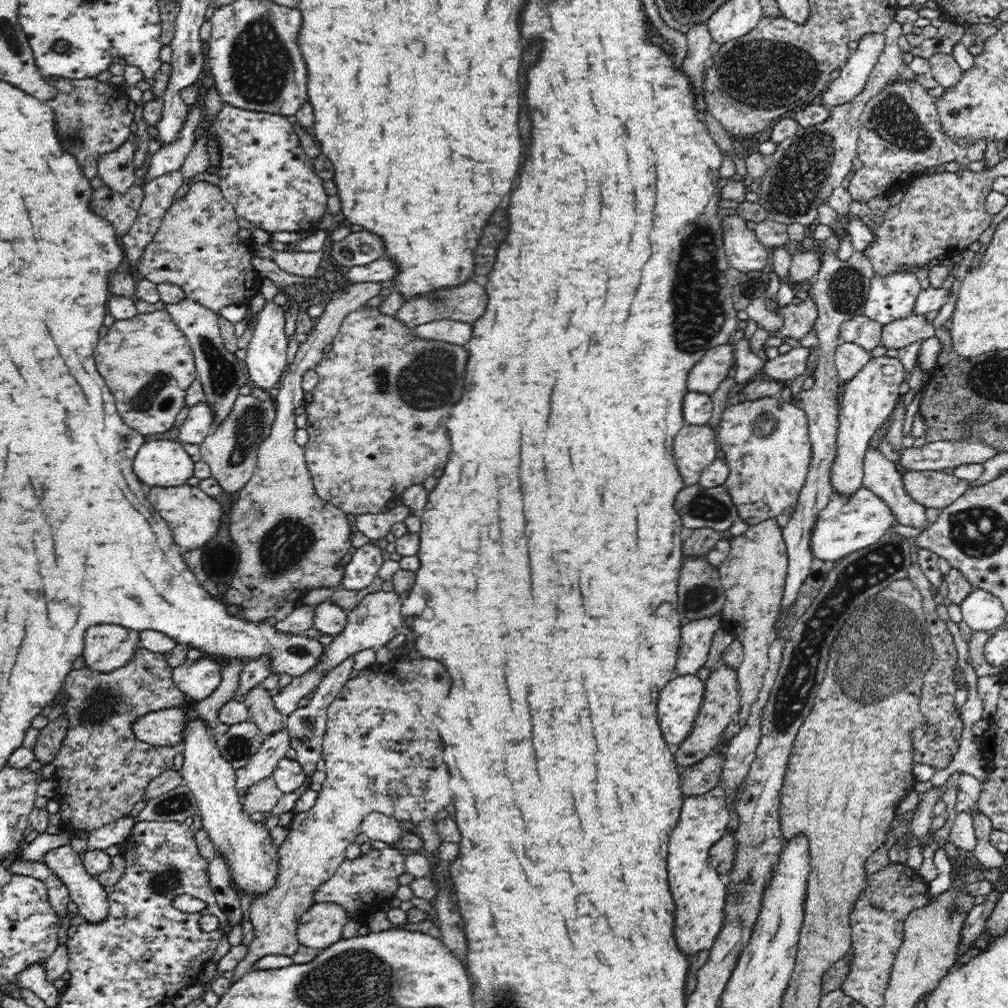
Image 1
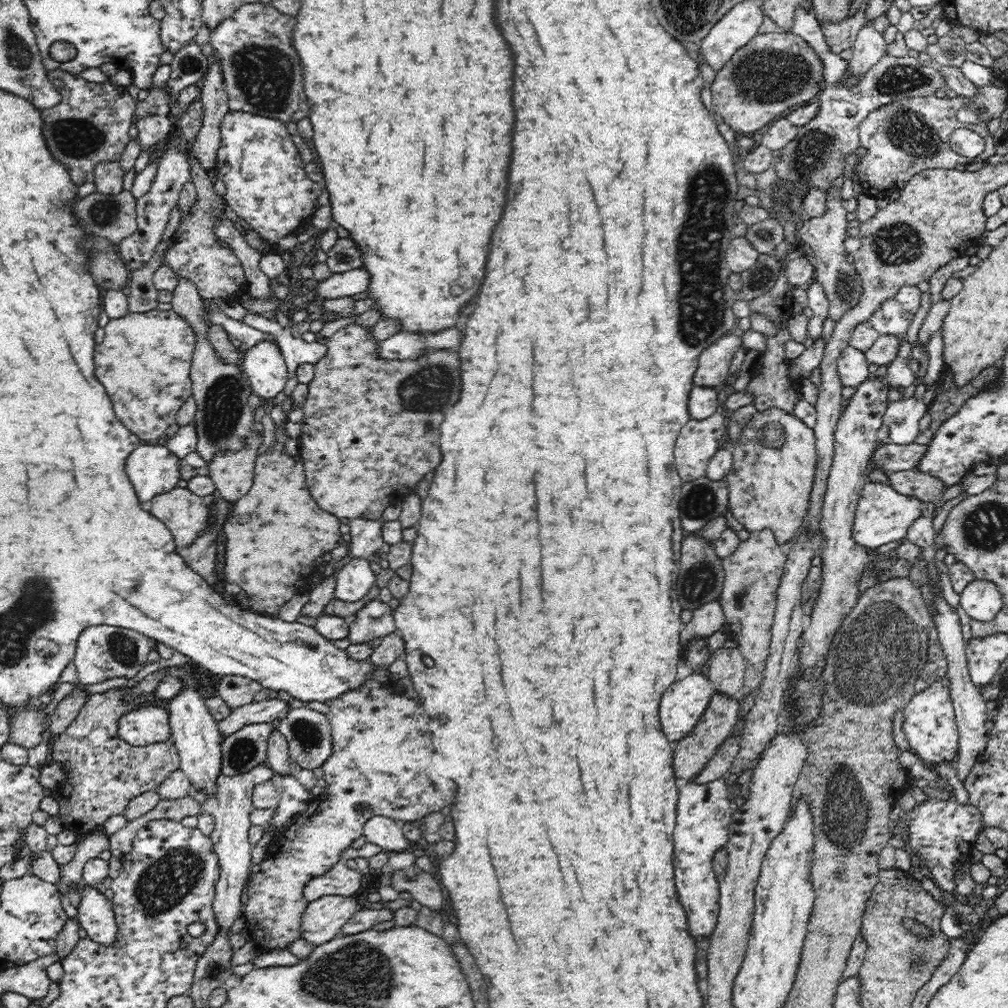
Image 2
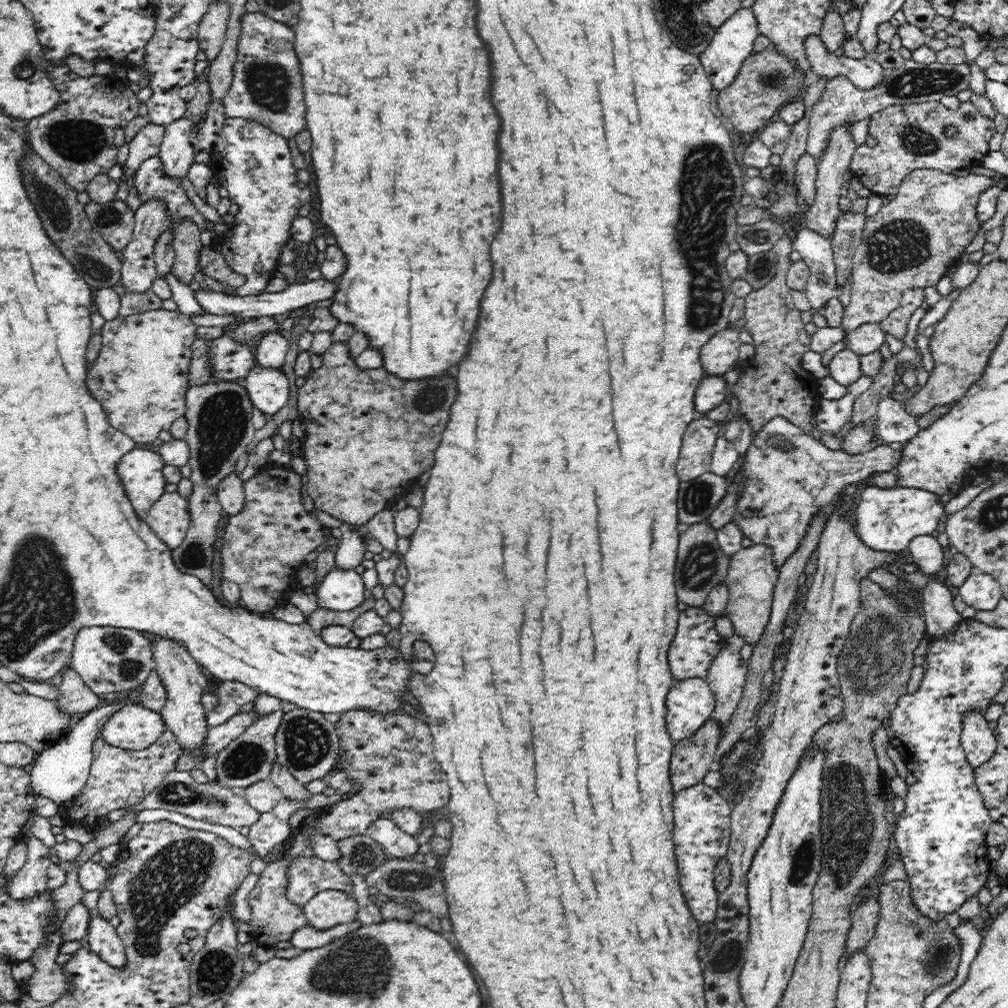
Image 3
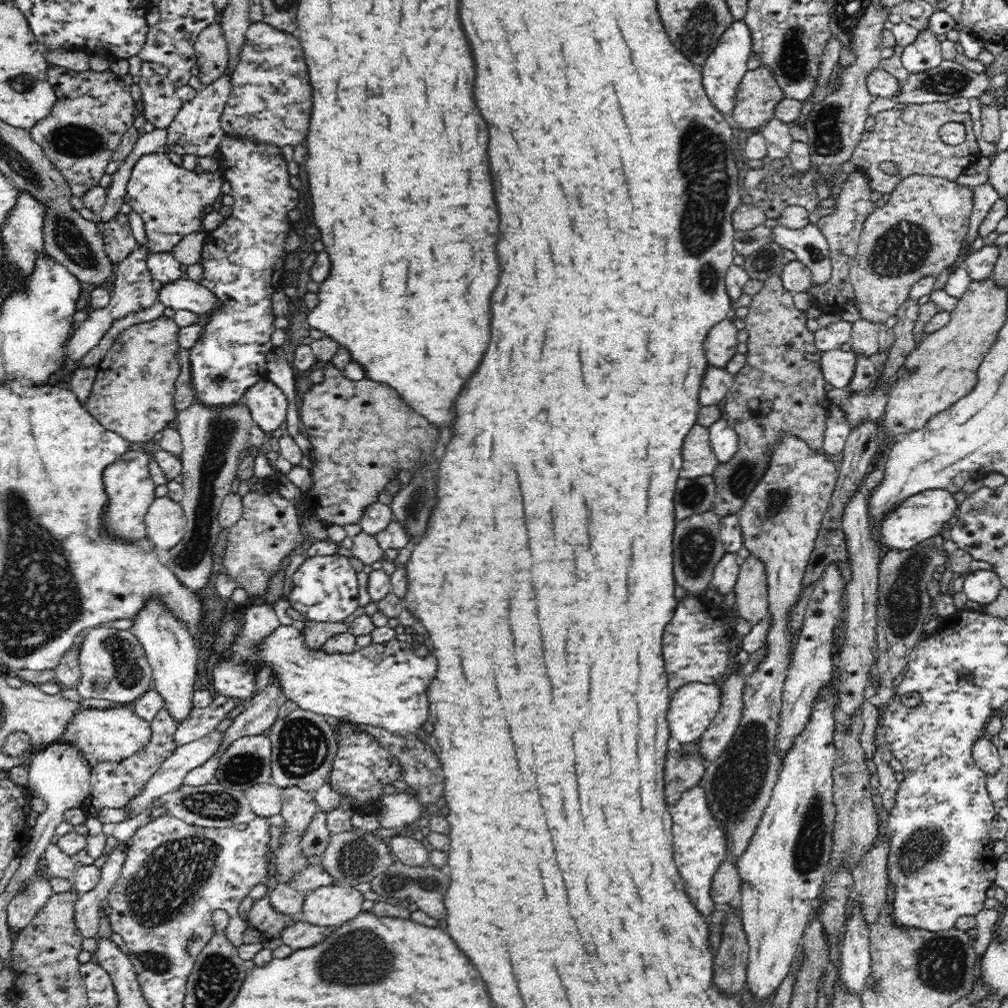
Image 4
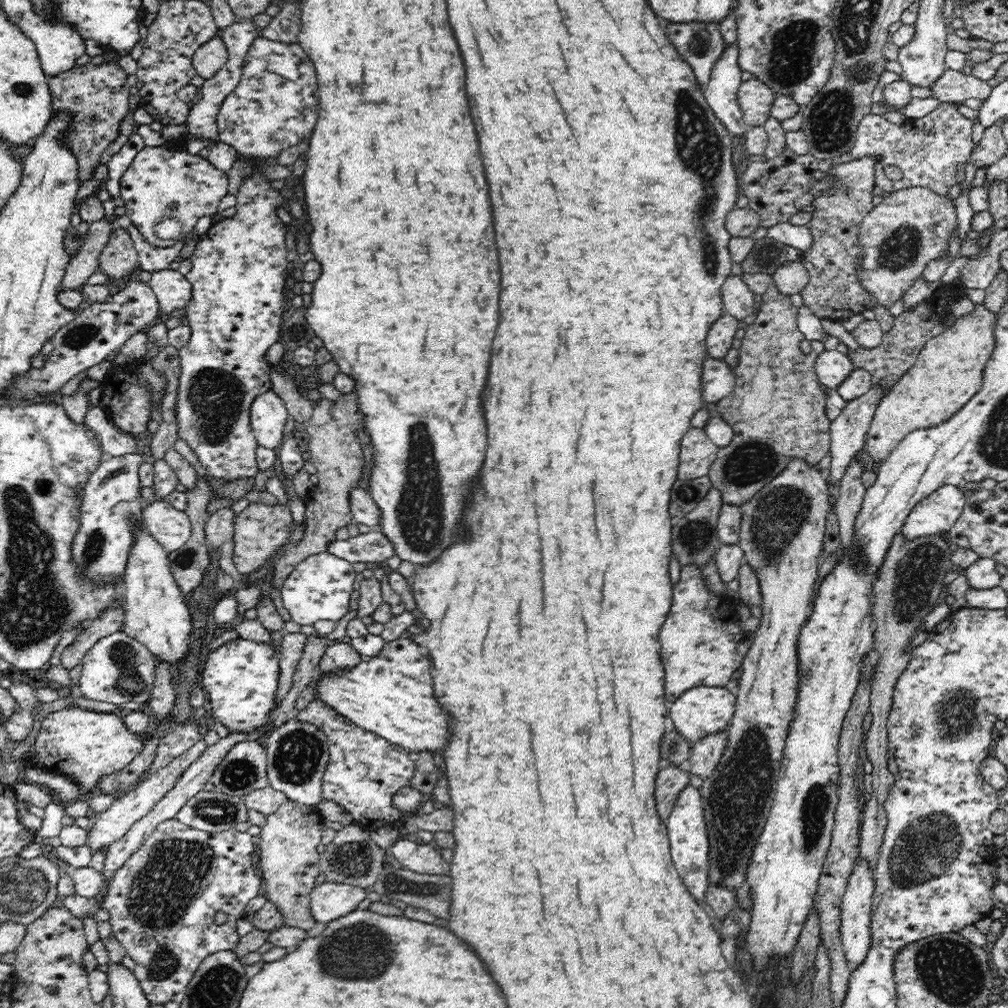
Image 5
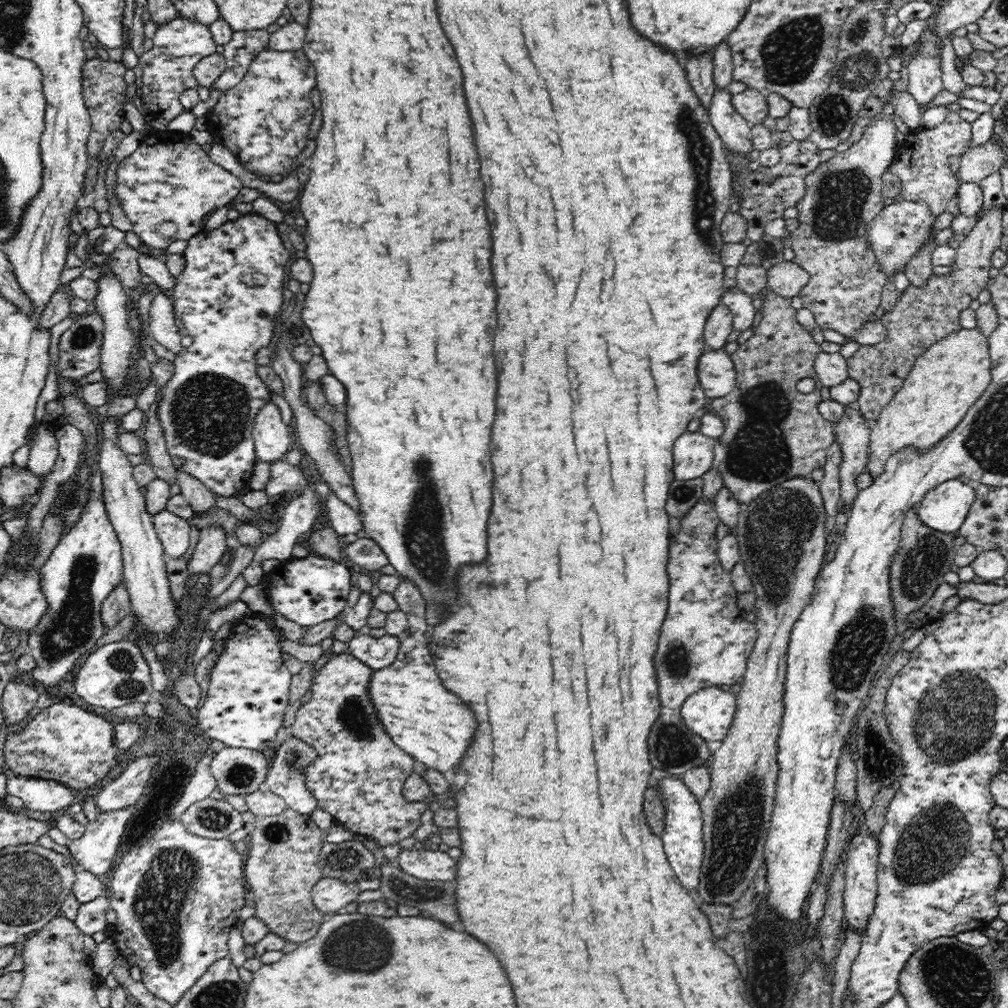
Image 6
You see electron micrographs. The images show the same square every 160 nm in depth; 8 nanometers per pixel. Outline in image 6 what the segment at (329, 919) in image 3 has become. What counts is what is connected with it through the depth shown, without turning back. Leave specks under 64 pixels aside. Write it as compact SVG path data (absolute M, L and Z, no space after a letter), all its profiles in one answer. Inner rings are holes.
M324 876L311 890L313 903L326 916L356 901L358 894L360 894L360 888L355 882Z

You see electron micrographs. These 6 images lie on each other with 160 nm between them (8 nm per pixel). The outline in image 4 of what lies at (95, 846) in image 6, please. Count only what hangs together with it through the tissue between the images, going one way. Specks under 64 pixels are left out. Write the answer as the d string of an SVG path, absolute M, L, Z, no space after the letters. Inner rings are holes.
M213 731L198 740L176 747L176 750L168 756L162 763L162 766L150 777L150 780L144 785L144 788L140 789L132 800L122 808L122 811L126 813L124 821L150 810L152 806L154 806L154 802L158 802L162 796L166 796L166 794L170 794L170 792L174 792L176 789L180 788L189 770L198 768L198 766L204 764L210 756L216 754L220 740L222 740L222 733Z

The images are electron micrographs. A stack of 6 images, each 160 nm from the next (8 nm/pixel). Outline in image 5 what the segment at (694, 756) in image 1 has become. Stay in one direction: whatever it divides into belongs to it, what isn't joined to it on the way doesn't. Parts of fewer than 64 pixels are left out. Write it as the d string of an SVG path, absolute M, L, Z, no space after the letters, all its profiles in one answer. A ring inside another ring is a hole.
M672 765L662 766L657 774L654 801L656 801L656 813L664 823L672 812L680 791L689 786L689 773L681 767Z

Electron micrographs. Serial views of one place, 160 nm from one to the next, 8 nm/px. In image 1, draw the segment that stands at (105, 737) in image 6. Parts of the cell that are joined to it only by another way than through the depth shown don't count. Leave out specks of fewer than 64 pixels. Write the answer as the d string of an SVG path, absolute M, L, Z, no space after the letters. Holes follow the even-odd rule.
M175 707L150 712L133 722L134 737L152 746L172 746L182 741L187 724L186 710Z

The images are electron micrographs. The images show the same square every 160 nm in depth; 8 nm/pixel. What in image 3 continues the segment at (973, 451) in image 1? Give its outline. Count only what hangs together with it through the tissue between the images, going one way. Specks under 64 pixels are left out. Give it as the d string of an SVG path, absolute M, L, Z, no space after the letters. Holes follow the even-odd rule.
M781 416L772 417L751 441L743 462L747 485L738 499L733 522L754 545L770 547L778 572L800 548L811 520L838 492L870 474L891 471L902 460L898 447L891 444L880 443L858 454L830 449Z

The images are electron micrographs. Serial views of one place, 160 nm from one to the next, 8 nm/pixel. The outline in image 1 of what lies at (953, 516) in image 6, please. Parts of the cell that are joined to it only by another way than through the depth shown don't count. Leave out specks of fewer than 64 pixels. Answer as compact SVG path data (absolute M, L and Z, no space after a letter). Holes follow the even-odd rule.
M862 486L847 499L833 493L826 508L820 512L811 536L813 555L825 561L843 559L850 553L876 544L896 524L897 518L890 507L869 488Z

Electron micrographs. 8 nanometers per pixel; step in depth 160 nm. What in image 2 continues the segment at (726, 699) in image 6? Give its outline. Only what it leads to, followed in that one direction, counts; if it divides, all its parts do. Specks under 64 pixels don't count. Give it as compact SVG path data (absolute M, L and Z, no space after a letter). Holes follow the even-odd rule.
M702 673L689 674L664 691L659 721L664 734L672 743L692 732L714 695L712 683Z

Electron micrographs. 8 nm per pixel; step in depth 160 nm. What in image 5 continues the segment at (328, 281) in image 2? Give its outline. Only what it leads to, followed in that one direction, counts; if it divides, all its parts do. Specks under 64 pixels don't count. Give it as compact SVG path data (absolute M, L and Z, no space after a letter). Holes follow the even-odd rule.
M164 268L151 273L151 279L147 282L159 303L159 317L179 314L190 299L190 283L184 275L177 270Z

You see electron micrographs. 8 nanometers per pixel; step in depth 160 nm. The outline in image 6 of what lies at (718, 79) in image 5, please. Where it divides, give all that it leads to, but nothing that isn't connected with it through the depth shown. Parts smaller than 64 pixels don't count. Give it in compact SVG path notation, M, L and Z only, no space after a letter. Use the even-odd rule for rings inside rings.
M727 89L715 91L708 110L710 122L724 143L724 148L730 152L749 156L755 149L750 138L753 124L734 110L731 96Z

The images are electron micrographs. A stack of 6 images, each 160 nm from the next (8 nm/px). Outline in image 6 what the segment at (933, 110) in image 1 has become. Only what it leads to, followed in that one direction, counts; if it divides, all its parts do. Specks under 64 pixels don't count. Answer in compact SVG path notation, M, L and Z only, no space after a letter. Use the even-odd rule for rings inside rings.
M950 111L945 121L931 129L921 126L897 143L895 159L890 172L896 174L902 182L902 199L910 202L923 202L934 218L947 212L948 204L957 194L959 180L957 173L950 168L950 156L960 156L966 152L966 146L972 136L971 123L963 120L957 111Z

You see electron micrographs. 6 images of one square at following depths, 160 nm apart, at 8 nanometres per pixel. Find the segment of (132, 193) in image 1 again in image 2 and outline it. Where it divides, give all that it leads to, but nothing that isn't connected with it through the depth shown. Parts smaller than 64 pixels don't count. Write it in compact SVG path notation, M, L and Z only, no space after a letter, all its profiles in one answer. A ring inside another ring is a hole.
M123 190L117 196L105 196L96 191L86 198L76 199L76 215L82 226L94 235L117 246L137 232L137 200L131 191Z

